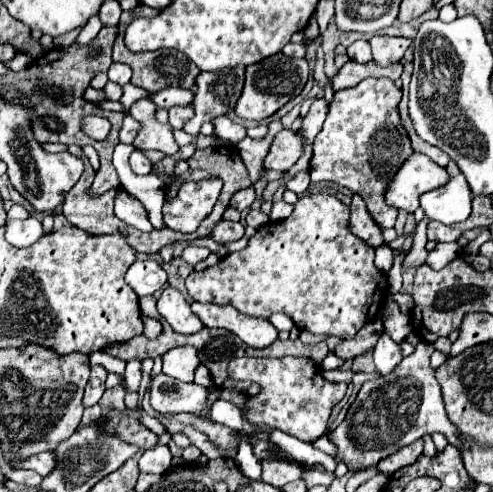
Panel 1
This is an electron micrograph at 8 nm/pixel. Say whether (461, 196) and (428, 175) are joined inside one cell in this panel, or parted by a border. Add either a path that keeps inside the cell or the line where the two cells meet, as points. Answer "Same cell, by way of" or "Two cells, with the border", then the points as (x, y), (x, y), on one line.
Two cells, with the border (419, 206), (422, 194), (444, 186), (451, 178)

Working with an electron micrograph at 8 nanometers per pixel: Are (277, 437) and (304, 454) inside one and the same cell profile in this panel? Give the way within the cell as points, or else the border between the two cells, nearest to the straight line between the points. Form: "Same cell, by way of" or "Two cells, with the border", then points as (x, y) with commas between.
Same cell, by way of (291, 447)

